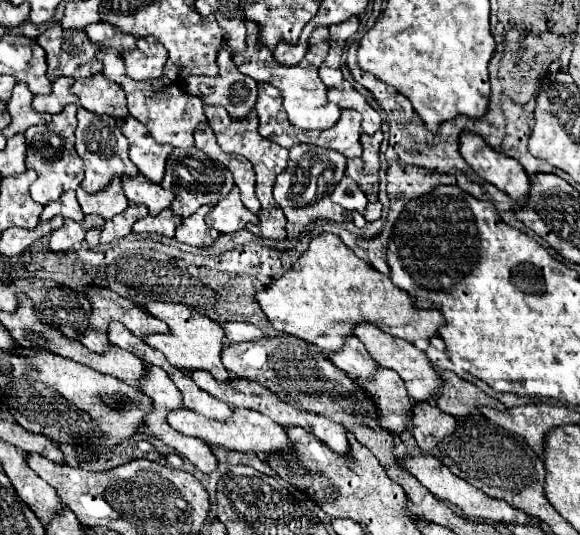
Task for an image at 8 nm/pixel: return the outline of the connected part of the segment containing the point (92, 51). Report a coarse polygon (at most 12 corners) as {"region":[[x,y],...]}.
{"region":[[55,22],[37,38],[47,78],[79,80],[103,70],[85,32]]}

